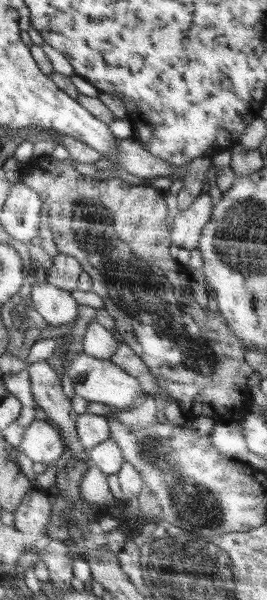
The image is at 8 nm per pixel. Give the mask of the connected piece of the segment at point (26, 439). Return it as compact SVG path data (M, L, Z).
M34 420L25 429L21 451L35 463L56 463L65 449L60 431L45 420Z

